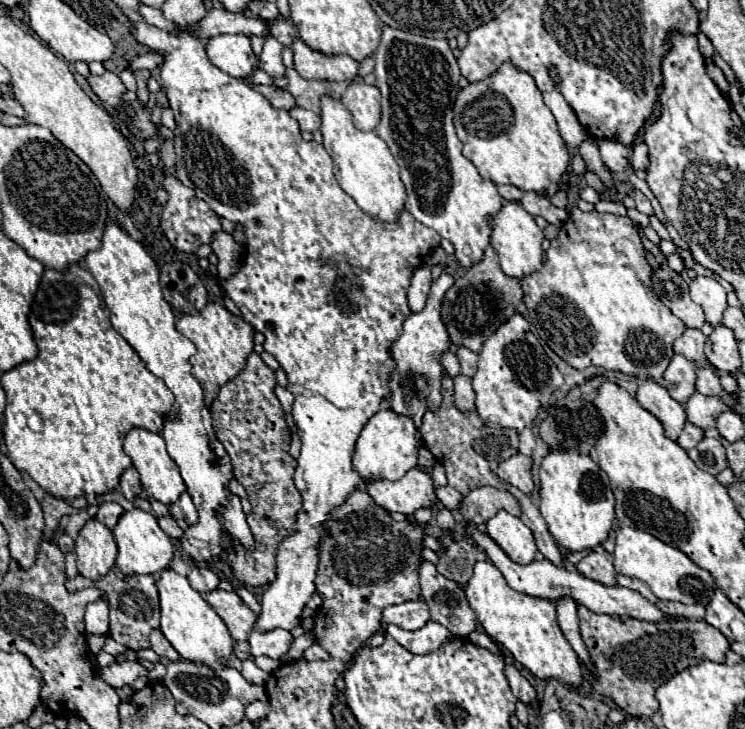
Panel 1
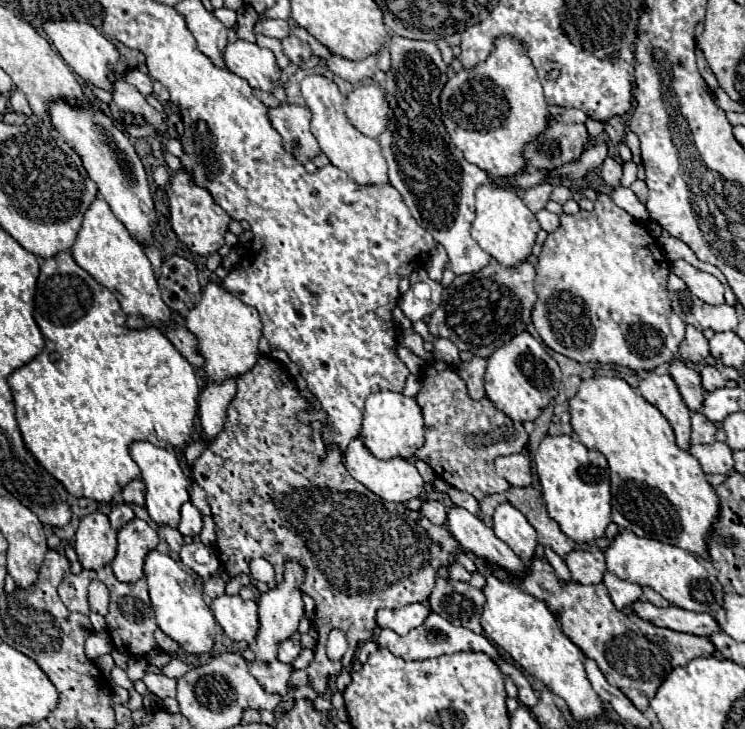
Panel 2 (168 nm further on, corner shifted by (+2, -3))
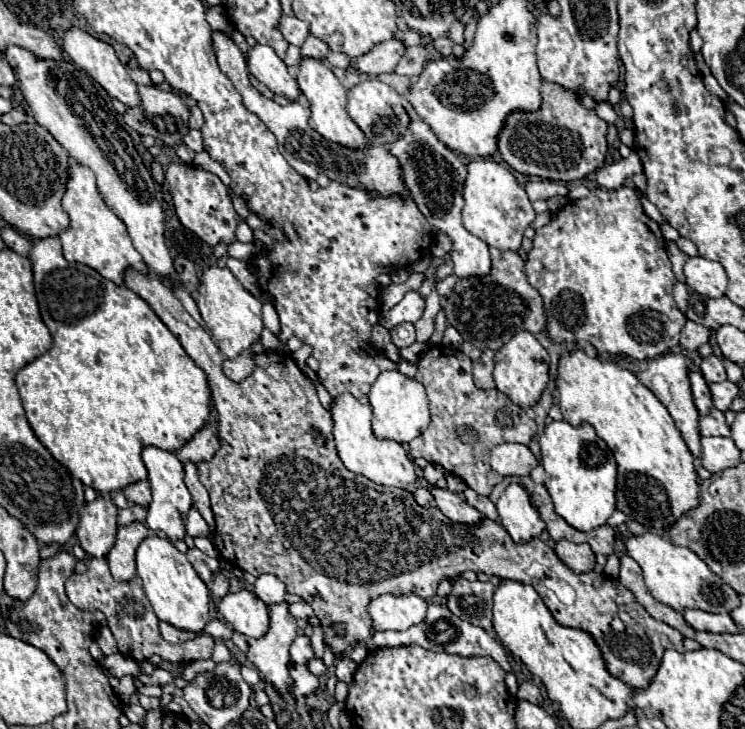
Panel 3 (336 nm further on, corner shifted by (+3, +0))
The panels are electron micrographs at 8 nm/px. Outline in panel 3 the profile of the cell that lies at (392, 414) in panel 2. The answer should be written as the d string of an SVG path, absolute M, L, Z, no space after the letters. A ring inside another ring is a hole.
M400 371L380 373L368 393L368 399L374 409L372 429L374 435L380 439L394 439L406 445L414 437L418 437L430 423L430 409L428 409L428 397L424 385L418 383L416 379L402 375Z

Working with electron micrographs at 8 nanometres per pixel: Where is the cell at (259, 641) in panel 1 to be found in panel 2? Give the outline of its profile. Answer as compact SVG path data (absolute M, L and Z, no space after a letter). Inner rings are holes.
M287 638L279 644L277 648L277 660L279 662L293 662L301 652L301 646L299 646L299 640L295 642L293 638Z

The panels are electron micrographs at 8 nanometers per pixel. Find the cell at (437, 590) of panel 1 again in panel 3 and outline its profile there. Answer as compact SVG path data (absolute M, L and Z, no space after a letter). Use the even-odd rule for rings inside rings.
M462 577L454 579L452 593L448 599L448 609L458 615L464 621L470 621L472 625L478 625L486 629L490 635L494 635L492 627L492 595L496 591L496 585L482 583L482 581L466 581Z

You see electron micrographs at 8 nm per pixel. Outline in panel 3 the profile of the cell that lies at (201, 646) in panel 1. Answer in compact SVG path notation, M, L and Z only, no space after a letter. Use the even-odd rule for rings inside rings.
M148 535L136 549L136 565L138 565L138 577L144 583L146 597L152 603L156 617L178 629L200 633L206 621L210 619L208 615L210 593L202 583L202 579L196 575L186 555L182 555L168 539Z

